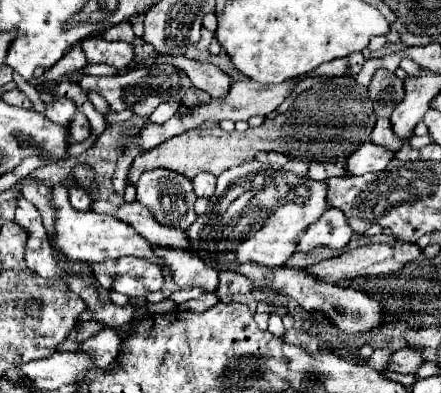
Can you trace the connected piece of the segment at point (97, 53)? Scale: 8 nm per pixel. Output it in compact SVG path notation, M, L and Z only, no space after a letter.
M100 36L86 38L82 42L82 48L84 48L88 62L92 62L92 64L112 64L120 72L128 70L132 56L134 56L134 46L130 46L126 42L108 42L108 40L102 40Z

